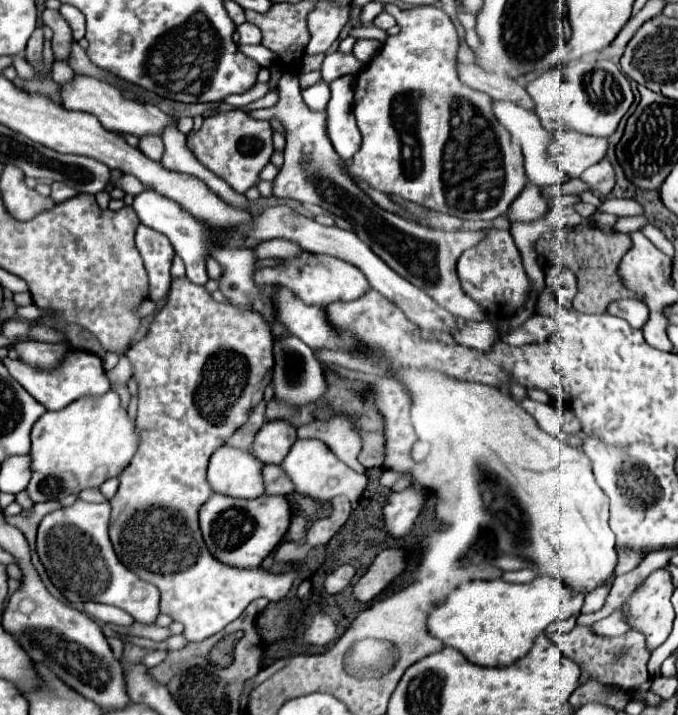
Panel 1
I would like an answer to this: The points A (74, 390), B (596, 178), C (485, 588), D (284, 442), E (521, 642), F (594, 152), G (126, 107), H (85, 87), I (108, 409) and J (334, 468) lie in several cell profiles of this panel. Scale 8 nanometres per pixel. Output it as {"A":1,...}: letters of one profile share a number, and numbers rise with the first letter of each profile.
{"A":1,"B":2,"C":3,"D":4,"E":3,"F":5,"G":6,"H":6,"I":7,"J":8}

